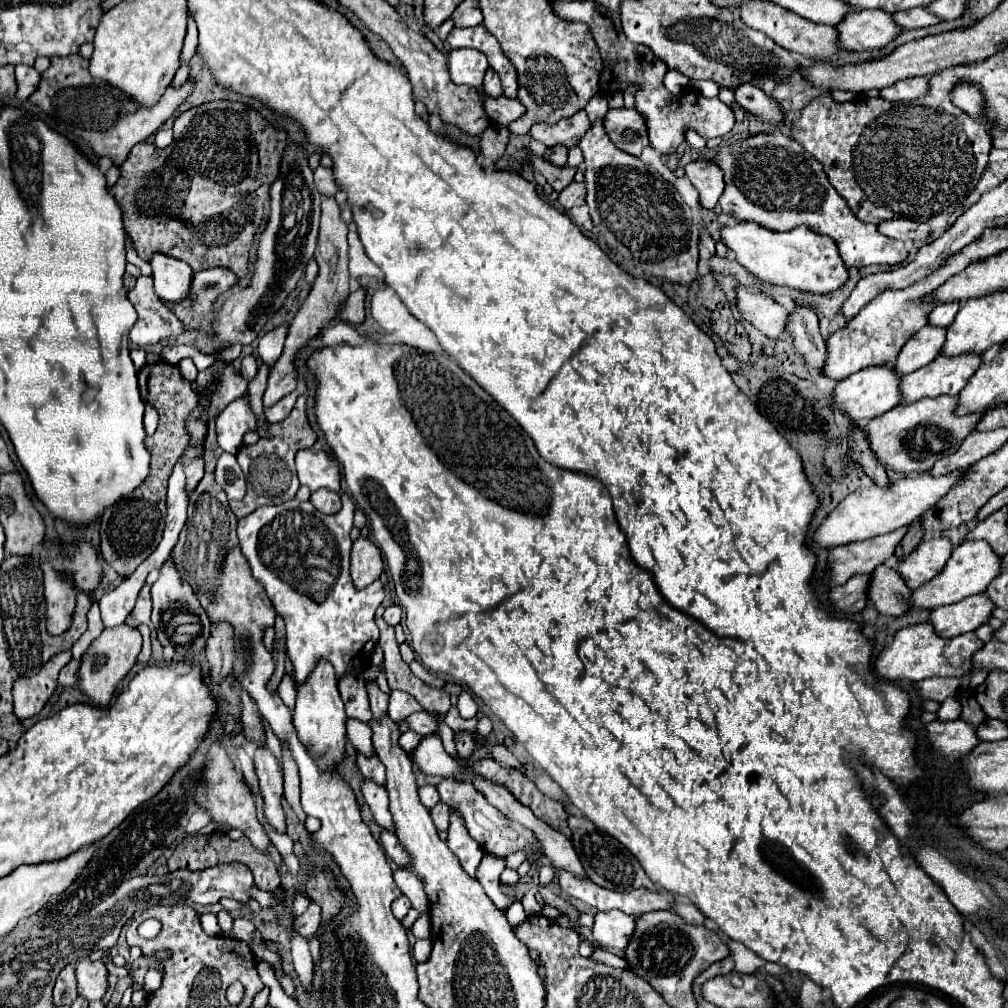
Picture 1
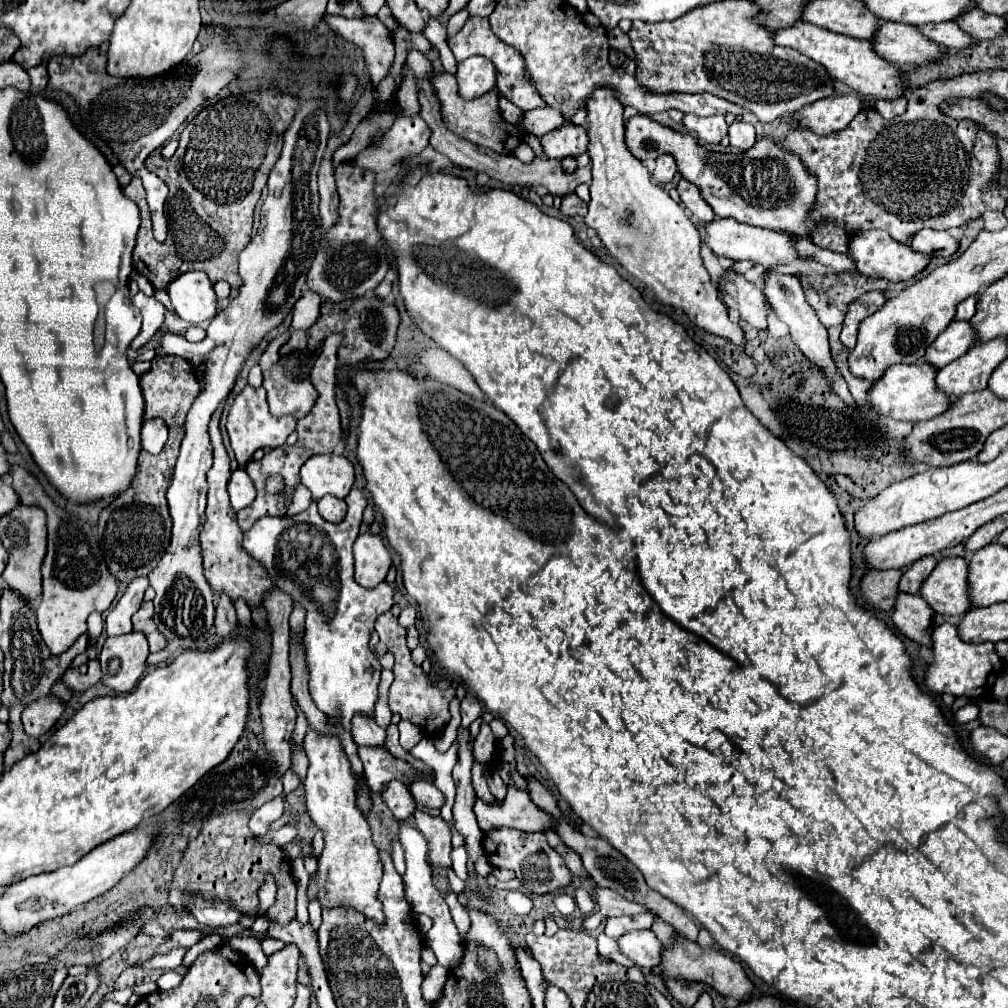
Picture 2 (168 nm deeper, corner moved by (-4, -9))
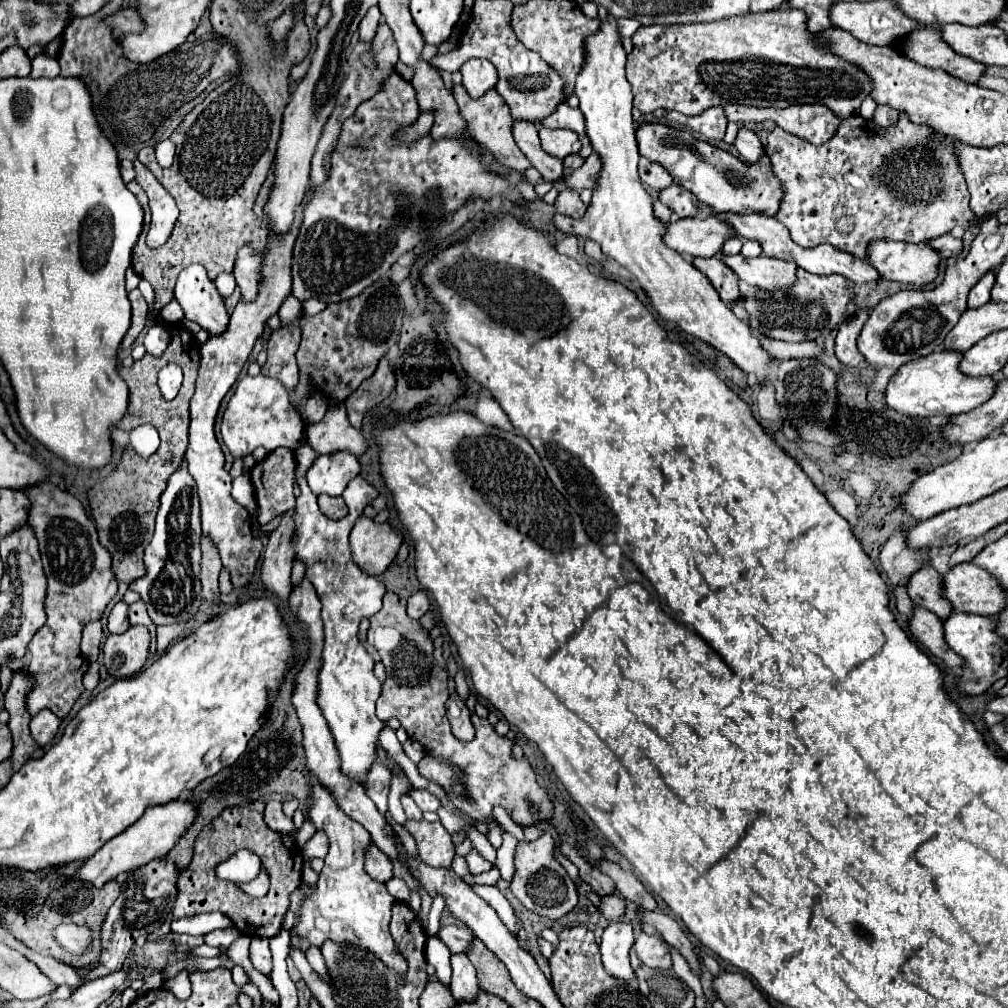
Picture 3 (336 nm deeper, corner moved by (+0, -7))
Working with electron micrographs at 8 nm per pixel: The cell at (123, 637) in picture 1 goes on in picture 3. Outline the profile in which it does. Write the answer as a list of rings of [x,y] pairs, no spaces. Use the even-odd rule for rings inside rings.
[[[130,627],[124,633],[110,635],[102,647],[106,671],[118,679],[136,675],[148,657],[150,635],[146,627]]]

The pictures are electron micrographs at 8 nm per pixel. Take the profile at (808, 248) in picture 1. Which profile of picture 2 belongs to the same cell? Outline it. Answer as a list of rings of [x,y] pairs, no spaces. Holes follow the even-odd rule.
[[[712,219],[710,223],[704,225],[704,245],[712,249],[714,255],[718,257],[730,257],[734,261],[742,259],[752,259],[756,265],[762,265],[764,269],[778,267],[780,261],[794,261],[800,259],[794,255],[794,247],[790,247],[790,239],[784,233],[772,231],[772,229],[762,229],[746,223],[738,223],[736,219]]]

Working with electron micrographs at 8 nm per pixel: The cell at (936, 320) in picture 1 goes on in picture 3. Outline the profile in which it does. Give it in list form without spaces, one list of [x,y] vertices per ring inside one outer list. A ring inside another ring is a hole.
[[[986,273],[978,285],[974,285],[974,289],[970,289],[968,293],[968,309],[978,309],[982,305],[986,305],[990,301],[990,289],[994,285],[994,273]]]

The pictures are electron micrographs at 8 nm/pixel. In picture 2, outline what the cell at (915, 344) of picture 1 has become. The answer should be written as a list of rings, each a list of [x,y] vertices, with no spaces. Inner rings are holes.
[[[952,321],[950,327],[946,327],[942,335],[938,335],[934,345],[930,345],[930,351],[926,351],[926,361],[936,369],[942,369],[944,365],[962,357],[974,343],[976,331],[970,321]]]

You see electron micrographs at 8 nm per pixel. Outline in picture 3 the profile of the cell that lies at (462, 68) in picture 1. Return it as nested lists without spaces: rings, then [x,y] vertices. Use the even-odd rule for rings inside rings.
[[[470,59],[460,67],[462,73],[462,85],[466,87],[468,95],[472,99],[478,99],[484,95],[488,89],[492,89],[498,81],[496,69],[490,61],[486,59]]]

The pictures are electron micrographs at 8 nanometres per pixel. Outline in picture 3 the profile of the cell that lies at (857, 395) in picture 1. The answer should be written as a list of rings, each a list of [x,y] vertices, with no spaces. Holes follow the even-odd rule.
[[[934,351],[926,357],[918,357],[894,373],[886,387],[886,405],[908,417],[930,417],[930,415],[958,415],[972,411],[982,405],[996,387],[996,381],[990,377],[966,377],[958,371],[962,353],[952,351]]]

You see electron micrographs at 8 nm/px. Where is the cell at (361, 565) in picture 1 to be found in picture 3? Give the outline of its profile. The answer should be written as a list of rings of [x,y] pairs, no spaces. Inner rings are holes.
[[[360,517],[350,533],[350,551],[356,565],[366,575],[382,575],[394,561],[402,545],[402,535],[396,533],[388,523],[374,523],[372,519]]]

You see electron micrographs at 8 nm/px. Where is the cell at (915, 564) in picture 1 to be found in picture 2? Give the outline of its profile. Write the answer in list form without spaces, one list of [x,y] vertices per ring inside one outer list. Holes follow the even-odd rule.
[[[962,557],[942,559],[922,585],[920,595],[936,613],[966,615],[972,609],[968,595],[968,563]]]

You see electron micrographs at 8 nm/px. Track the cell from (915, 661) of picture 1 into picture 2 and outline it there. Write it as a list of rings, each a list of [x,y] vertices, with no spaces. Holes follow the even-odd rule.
[[[942,623],[932,631],[934,641],[934,663],[926,671],[926,685],[934,693],[952,693],[954,697],[982,697],[988,695],[994,677],[1004,671],[1004,661],[998,657],[994,643],[966,643],[958,635],[958,627]]]

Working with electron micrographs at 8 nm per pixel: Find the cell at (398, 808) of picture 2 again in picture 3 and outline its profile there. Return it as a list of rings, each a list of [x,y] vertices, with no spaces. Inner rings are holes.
[[[402,795],[402,805],[404,805],[404,811],[406,811],[406,817],[408,819],[414,819],[414,821],[420,821],[422,819],[422,811],[418,809],[418,805],[408,797],[408,795]]]

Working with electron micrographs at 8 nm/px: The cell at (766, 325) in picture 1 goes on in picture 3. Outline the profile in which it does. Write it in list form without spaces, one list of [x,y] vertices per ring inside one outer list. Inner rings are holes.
[[[696,257],[696,259],[692,259],[692,263],[710,279],[712,287],[718,291],[718,295],[724,303],[736,303],[742,299],[742,293],[738,287],[738,277],[736,277],[736,273],[732,273],[732,269],[728,269],[728,265],[722,259]]]

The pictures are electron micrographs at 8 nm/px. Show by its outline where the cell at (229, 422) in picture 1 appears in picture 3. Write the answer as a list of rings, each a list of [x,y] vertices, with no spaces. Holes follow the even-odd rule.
[[[244,377],[228,407],[222,421],[222,439],[234,457],[246,457],[256,447],[272,451],[276,447],[300,447],[304,441],[304,421],[290,403],[290,395],[282,383],[270,377]]]

